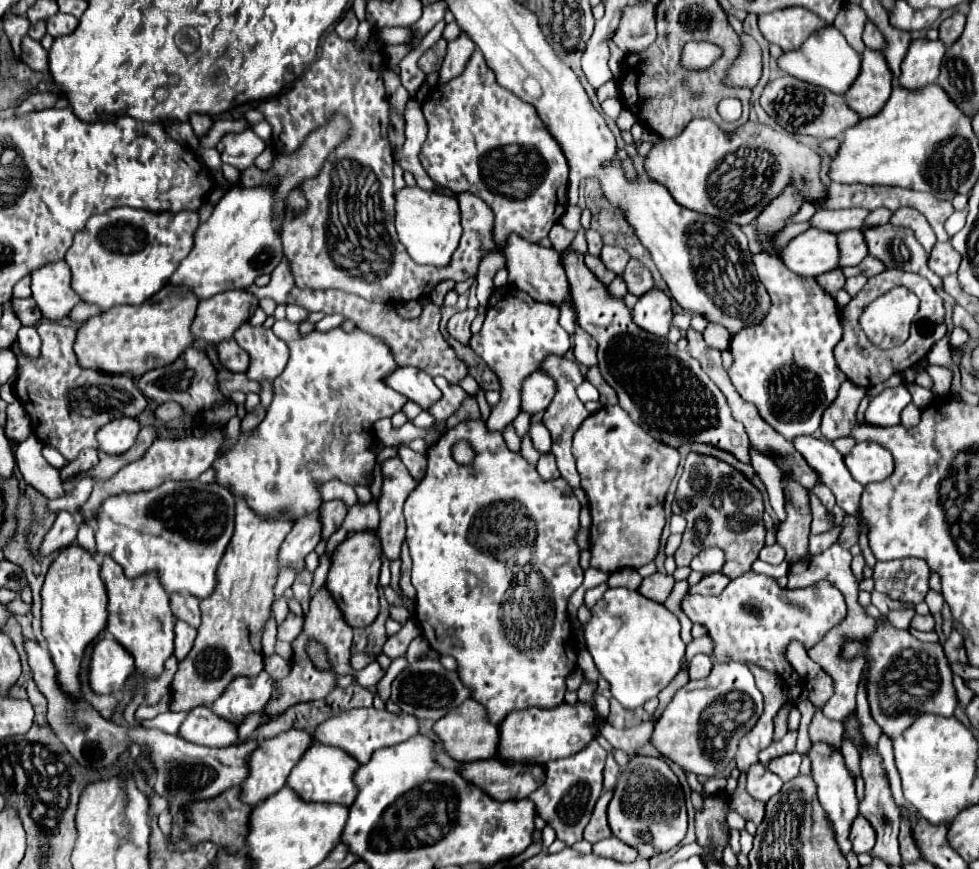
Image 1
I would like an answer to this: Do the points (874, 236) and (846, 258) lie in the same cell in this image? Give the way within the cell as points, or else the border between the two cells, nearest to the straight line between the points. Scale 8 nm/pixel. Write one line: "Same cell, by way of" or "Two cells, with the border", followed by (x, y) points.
Two cells, with the border (861, 230), (864, 241), (866, 241), (868, 256)

